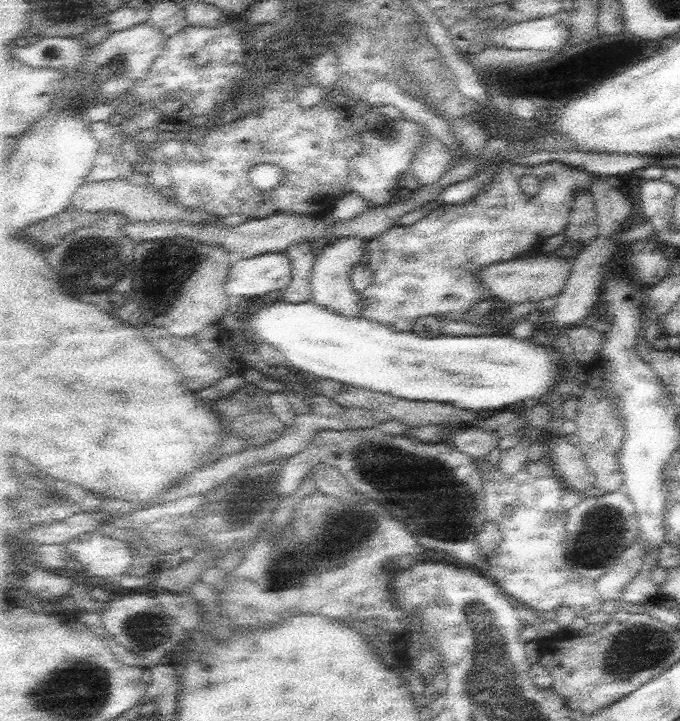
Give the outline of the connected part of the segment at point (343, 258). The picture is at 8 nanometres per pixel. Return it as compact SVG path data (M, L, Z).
M356 237L331 238L322 253L316 253L311 275L311 296L316 304L342 316L362 317L359 292L352 284L352 270L367 253L366 241Z

